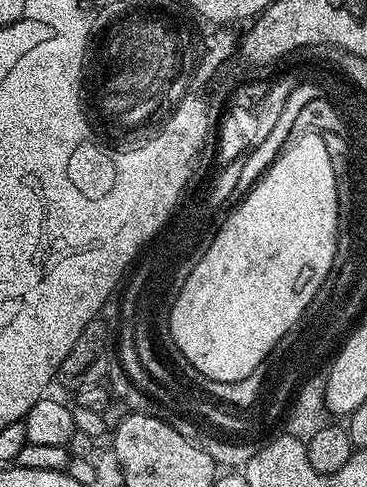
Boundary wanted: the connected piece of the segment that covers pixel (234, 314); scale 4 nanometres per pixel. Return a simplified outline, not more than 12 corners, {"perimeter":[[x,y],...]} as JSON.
{"perimeter":[[304,133],[170,307],[208,379],[252,375],[324,283],[338,187]]}

